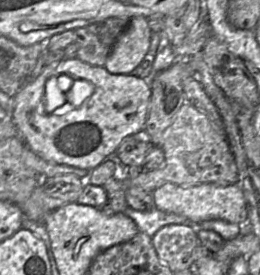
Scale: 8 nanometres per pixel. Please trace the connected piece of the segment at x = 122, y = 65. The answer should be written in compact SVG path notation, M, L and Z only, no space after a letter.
M143 16L132 18L114 43L104 64L106 70L112 74L130 74L145 56L150 37L148 19Z

